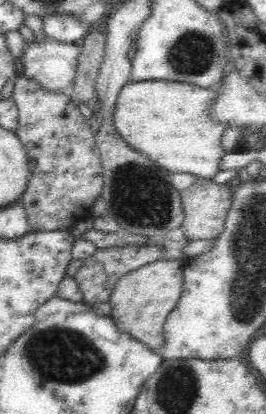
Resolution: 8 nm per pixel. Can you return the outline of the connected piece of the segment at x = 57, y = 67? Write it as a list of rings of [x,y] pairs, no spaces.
[[[44,36],[41,40],[25,43],[23,57],[18,60],[17,75],[37,82],[48,93],[68,93],[78,66],[79,44],[67,44]]]

